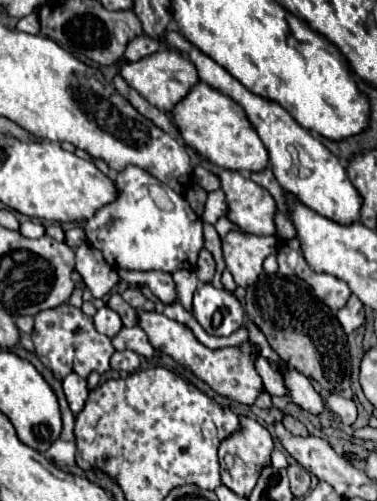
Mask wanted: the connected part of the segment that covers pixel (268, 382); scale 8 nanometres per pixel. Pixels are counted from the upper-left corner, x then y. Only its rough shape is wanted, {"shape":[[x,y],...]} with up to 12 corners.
{"shape":[[257,357],[257,375],[269,395],[287,395],[281,375]]}

